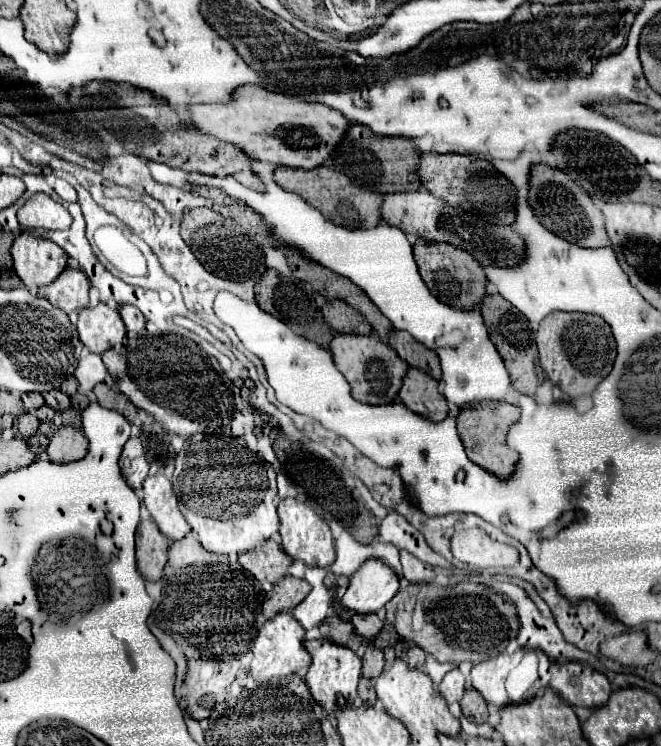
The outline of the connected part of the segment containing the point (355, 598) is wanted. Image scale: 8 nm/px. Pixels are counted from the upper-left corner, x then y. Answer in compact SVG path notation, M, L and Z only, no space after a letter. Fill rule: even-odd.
M371 558L351 576L341 604L357 614L373 614L379 612L397 594L397 590L397 574L381 560Z

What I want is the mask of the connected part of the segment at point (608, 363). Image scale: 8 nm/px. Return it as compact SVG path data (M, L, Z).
M551 312L537 330L539 362L547 378L571 398L591 394L599 382L607 378L613 368L617 346L607 322L595 314L579 312Z

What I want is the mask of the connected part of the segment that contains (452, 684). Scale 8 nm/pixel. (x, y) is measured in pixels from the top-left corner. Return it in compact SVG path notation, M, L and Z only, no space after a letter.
M453 668L451 672L447 672L443 682L439 684L439 692L447 700L447 704L459 702L463 698L463 694L465 694L465 676L459 672L459 668Z

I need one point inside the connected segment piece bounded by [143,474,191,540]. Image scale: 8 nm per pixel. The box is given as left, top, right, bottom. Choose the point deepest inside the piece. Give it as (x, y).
(158, 497)

